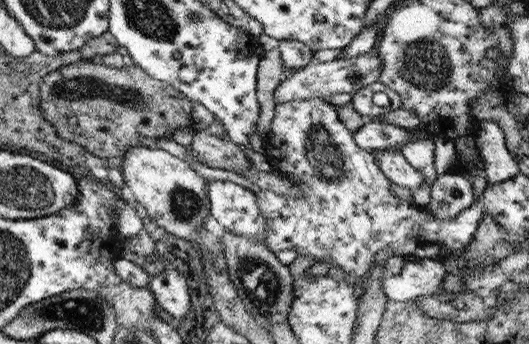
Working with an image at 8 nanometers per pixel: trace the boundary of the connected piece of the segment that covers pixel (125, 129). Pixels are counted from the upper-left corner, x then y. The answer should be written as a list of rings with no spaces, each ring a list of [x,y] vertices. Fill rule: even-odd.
[[[82,60],[62,65],[42,78],[39,108],[60,138],[94,151],[96,156],[115,158],[144,138],[171,136],[178,128],[192,126],[193,102],[172,100],[172,92],[164,92],[165,84],[129,60],[121,68]]]

